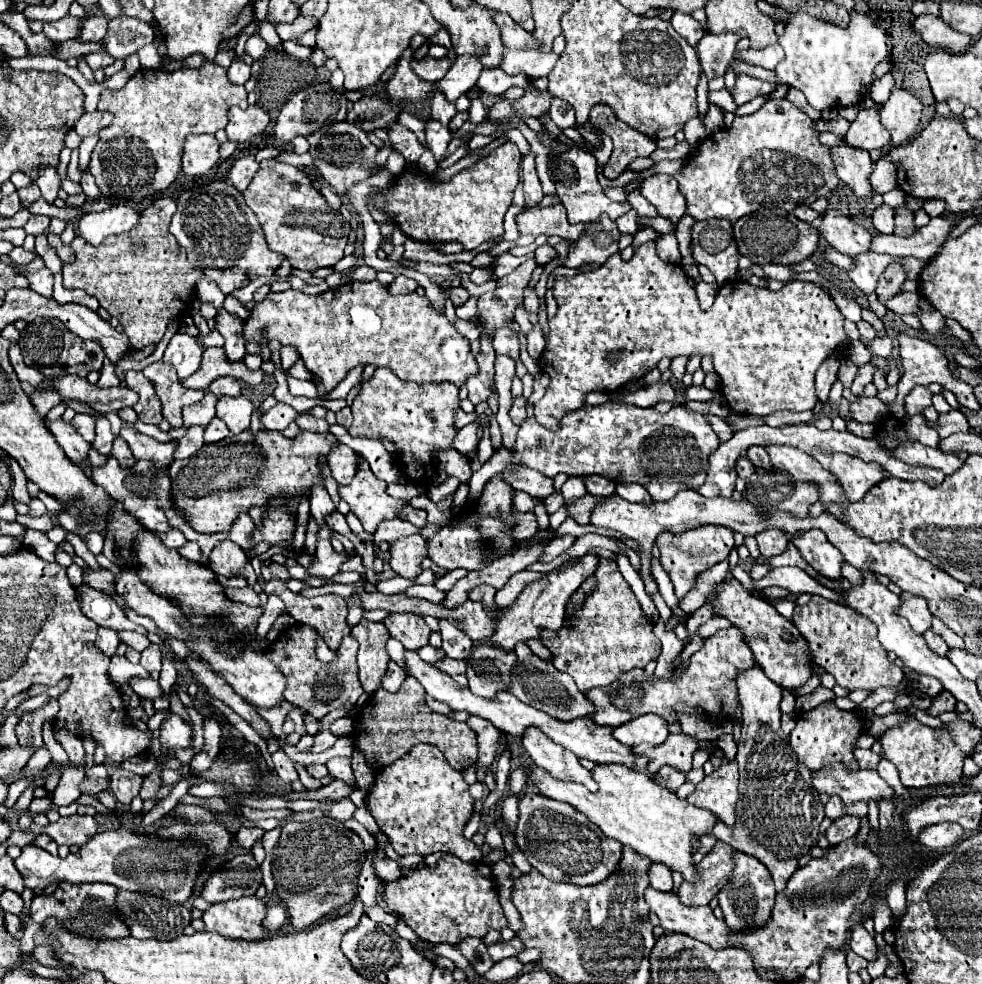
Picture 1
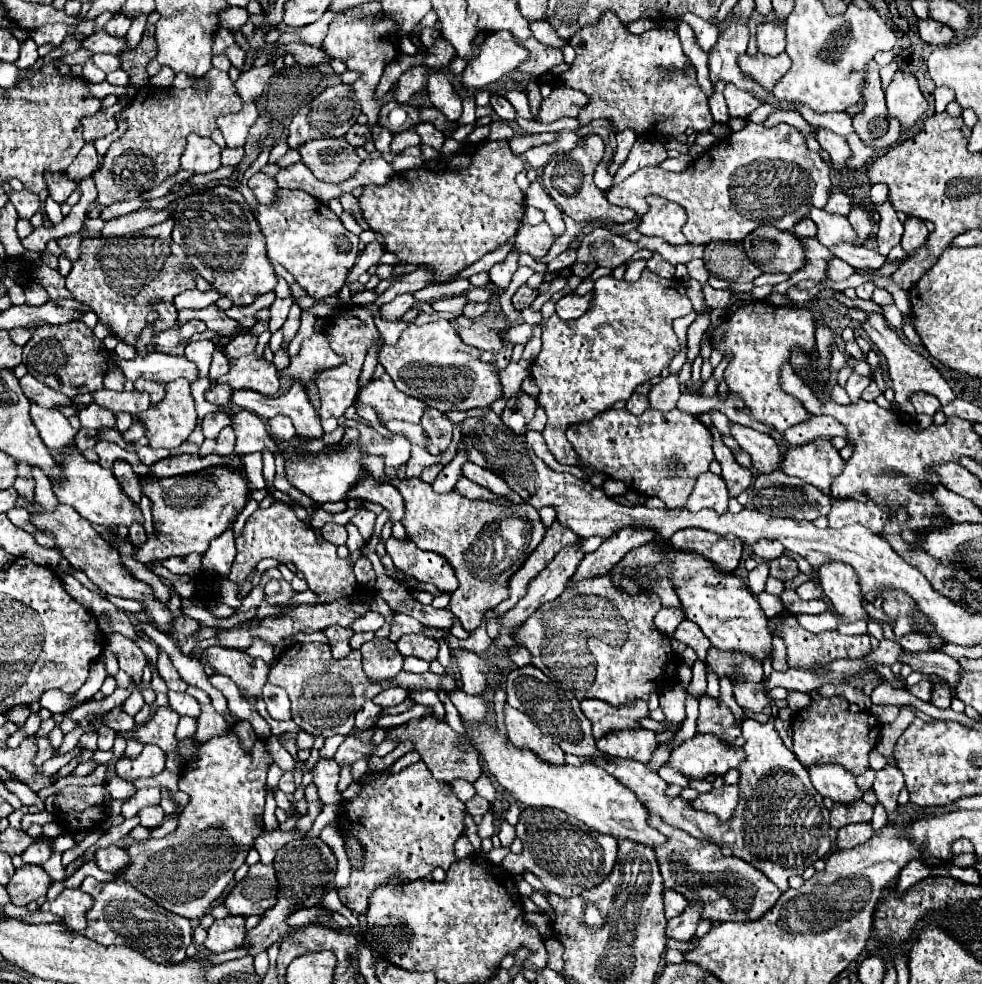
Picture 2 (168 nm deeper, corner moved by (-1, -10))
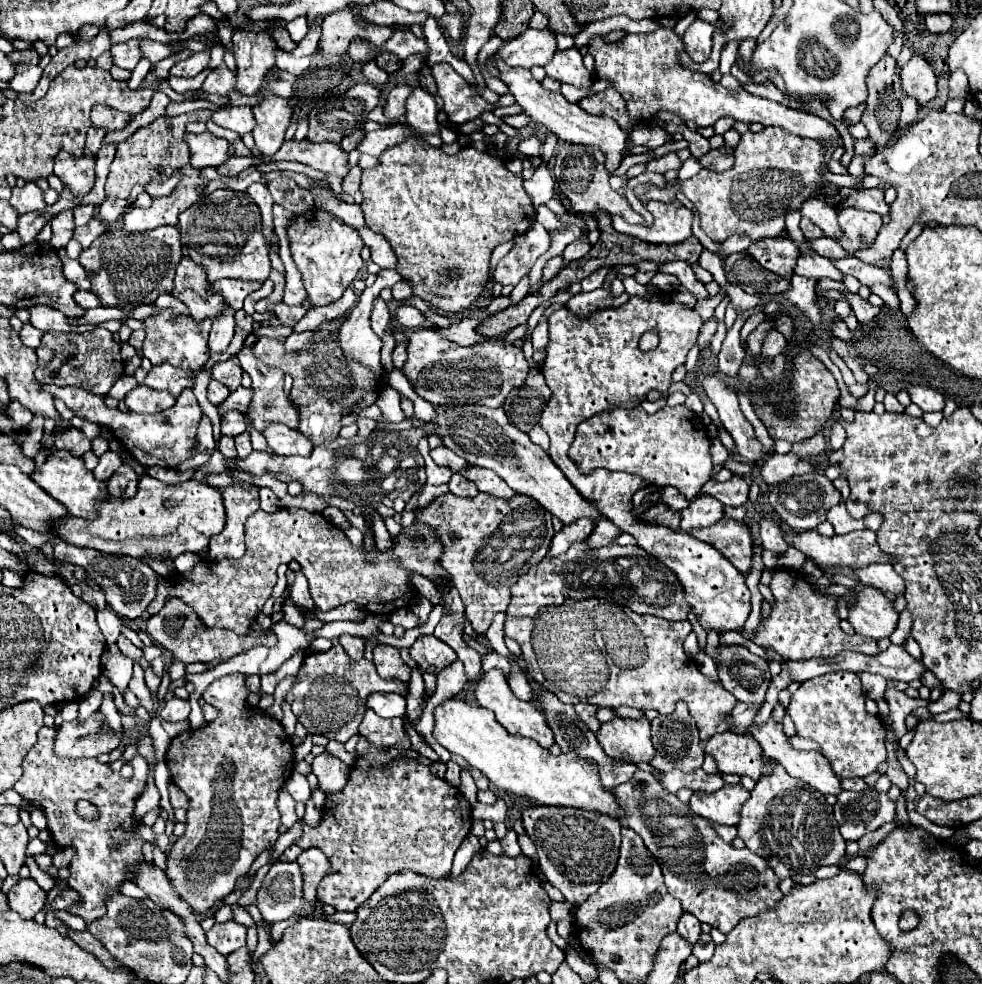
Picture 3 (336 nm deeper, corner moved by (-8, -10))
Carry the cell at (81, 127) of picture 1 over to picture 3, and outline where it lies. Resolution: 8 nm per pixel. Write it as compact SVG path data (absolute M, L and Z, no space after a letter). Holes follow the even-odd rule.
M96 104L92 108L92 124L96 128L104 128L104 130L122 130L126 128L130 116L120 112L120 110L114 110L114 108L108 108L104 104Z

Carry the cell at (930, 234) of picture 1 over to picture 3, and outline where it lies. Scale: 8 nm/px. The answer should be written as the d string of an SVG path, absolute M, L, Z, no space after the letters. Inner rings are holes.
M824 236L818 240L806 240L806 242L808 242L808 248L820 256L826 256L826 258L846 258L848 256L848 252L832 238Z

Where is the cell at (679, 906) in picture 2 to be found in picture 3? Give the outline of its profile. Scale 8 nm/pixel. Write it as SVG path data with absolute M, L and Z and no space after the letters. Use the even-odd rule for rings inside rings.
M684 912L682 918L680 918L680 922L678 922L678 934L680 934L684 940L688 940L688 944L694 946L694 944L698 942L700 934L702 934L702 930L700 930L700 922L698 922L692 914Z

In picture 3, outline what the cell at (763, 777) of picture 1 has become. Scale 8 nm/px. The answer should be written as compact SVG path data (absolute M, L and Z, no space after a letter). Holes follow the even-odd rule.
M774 762L770 776L762 776L756 782L750 800L742 806L738 836L746 842L748 850L770 864L780 880L794 874L814 874L820 866L840 864L846 854L846 842L838 832L832 806L828 806L824 794L788 776L778 762Z

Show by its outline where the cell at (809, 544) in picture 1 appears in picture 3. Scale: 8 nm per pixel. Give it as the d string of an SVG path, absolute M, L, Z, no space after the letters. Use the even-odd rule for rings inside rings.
M858 584L858 592L854 592L854 596L856 604L848 612L848 620L856 634L868 636L872 640L890 638L900 616L894 610L892 600L888 600L880 590L862 584Z

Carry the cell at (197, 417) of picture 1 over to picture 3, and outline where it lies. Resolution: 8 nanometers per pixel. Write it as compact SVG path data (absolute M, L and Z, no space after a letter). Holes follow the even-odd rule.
M232 410L228 412L224 418L222 418L222 434L224 436L238 436L246 430L246 422L244 422L244 414L238 412L238 410Z

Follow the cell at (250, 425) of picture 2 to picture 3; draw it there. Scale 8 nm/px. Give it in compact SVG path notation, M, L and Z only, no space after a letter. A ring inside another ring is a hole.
M270 424L264 430L264 438L268 446L280 456L296 456L296 454L310 456L314 450L312 440L308 440L298 430L292 430L284 424Z

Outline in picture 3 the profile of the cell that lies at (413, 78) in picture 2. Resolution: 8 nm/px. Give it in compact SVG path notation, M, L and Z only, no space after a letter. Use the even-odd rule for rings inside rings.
M394 86L384 104L384 116L392 122L398 122L406 114L406 98L412 92L410 86Z

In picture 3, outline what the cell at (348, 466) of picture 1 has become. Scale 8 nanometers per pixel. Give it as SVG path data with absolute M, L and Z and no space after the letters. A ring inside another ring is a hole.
M240 386L238 390L234 390L234 392L218 406L218 414L224 416L228 410L242 410L242 412L246 412L248 406L250 406L250 398L252 398L252 390Z

